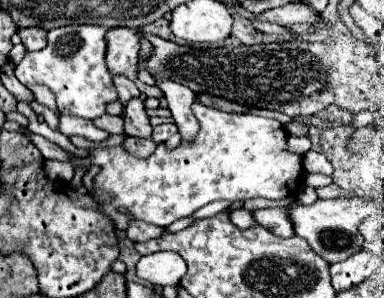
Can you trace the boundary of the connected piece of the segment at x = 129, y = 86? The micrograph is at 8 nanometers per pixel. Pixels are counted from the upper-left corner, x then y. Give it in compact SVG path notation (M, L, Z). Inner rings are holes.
M114 76L114 84L116 84L116 88L118 88L118 94L120 94L120 102L122 102L122 118L124 118L124 110L126 110L126 104L128 104L128 100L132 100L132 98L138 98L140 96L140 90L128 80L128 78L118 78L118 76Z

